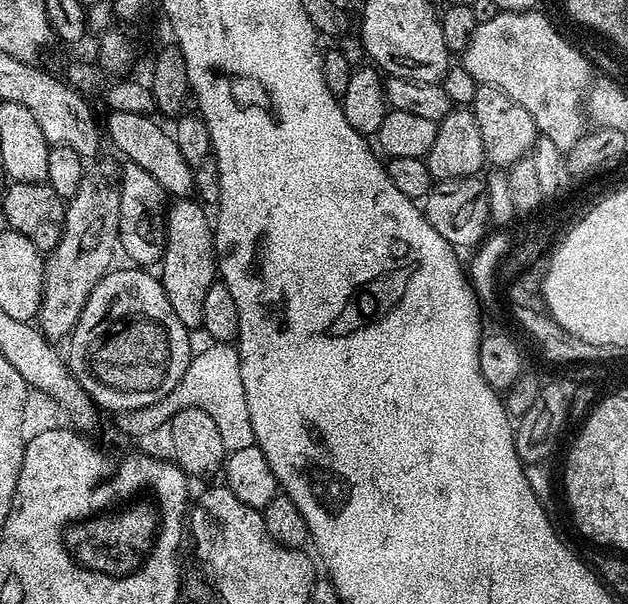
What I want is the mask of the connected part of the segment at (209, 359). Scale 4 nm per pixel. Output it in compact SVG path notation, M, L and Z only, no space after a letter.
M211 343L208 346L208 349L203 349L200 353L198 350L192 356L185 375L181 375L177 387L173 387L169 395L140 409L118 410L114 414L116 427L127 437L147 437L159 428L163 429L182 408L200 408L216 423L227 453L254 445L253 425L249 423L249 411L245 403L245 387L241 387L239 350L231 343Z

